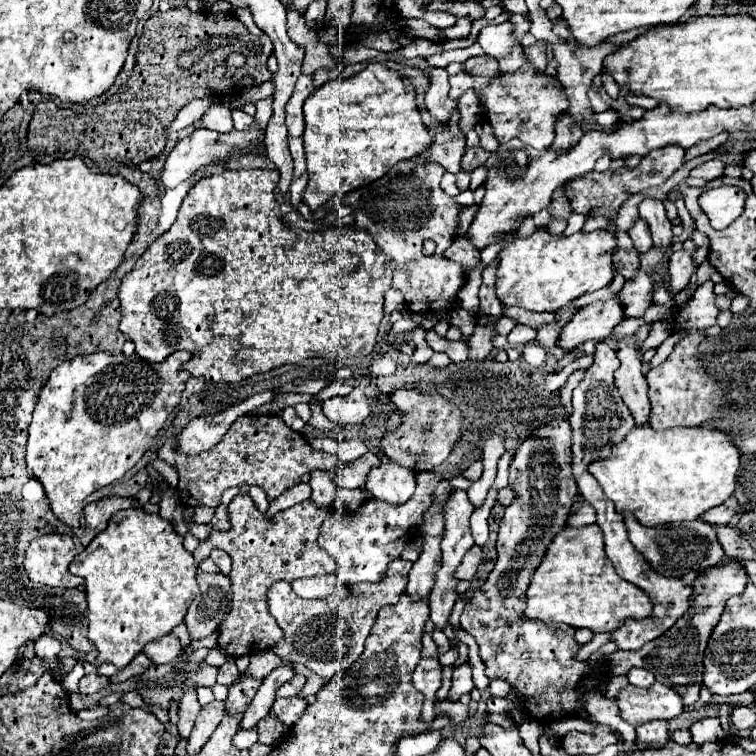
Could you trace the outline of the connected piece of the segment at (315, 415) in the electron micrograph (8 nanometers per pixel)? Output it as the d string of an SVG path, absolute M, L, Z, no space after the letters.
M312 402L312 404L310 404L310 410L312 410L312 418L310 418L308 426L316 428L316 430L322 430L322 432L332 432L332 430L340 428L340 426L332 424L332 420L328 420L328 418L324 416L324 412L322 412L322 406L320 406L318 402Z

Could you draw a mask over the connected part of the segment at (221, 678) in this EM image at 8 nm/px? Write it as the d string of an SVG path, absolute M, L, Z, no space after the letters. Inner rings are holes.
M230 658L230 660L228 660L226 664L222 664L220 670L218 670L218 684L230 686L238 676L240 676L240 672L238 672L238 668L236 668L236 662L234 662L234 658Z

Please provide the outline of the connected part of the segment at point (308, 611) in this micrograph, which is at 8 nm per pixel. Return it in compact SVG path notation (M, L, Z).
M396 558L388 566L384 580L380 580L378 584L338 584L326 600L298 598L288 582L272 584L272 588L268 590L268 608L278 626L284 630L284 640L280 640L276 648L272 648L272 652L278 654L284 662L304 664L324 680L330 680L336 672L350 668L364 650L364 642L378 616L378 610L386 604L396 604L400 594L406 590L410 568L412 562Z

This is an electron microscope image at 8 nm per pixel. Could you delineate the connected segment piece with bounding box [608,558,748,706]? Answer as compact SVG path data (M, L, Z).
M720 560L720 564L704 570L700 576L696 576L692 590L694 594L690 596L690 608L688 612L676 620L676 624L660 638L648 642L640 650L616 650L610 654L608 662L612 668L612 674L628 674L630 668L642 666L654 672L656 680L674 688L682 698L684 706L692 706L698 700L698 692L702 686L702 658L706 650L706 642L714 630L714 626L720 620L720 614L724 610L724 604L730 596L742 594L748 584L748 574L746 568L742 566L740 560Z

